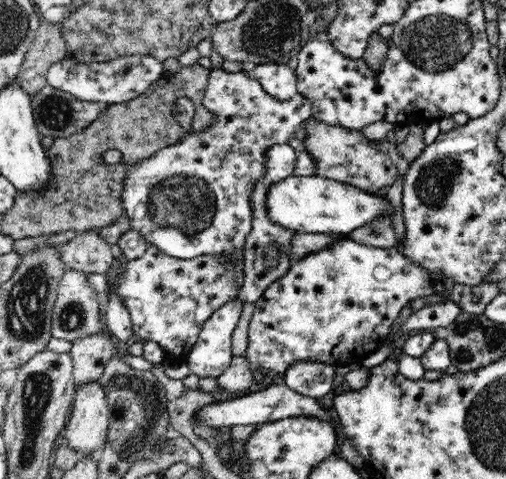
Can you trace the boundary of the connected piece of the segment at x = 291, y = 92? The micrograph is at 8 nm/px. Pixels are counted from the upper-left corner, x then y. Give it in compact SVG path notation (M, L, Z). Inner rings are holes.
M287 64L258 65L250 73L275 100L287 101L298 92L296 73Z

